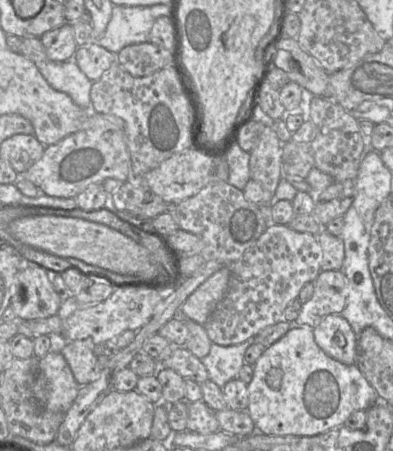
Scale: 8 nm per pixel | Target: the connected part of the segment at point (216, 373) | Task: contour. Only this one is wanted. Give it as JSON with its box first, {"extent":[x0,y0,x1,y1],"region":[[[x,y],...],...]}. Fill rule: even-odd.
{"extent":[200,337,256,388],"region":[[[252,337],[241,344],[230,346],[212,343],[208,355],[200,359],[208,371],[209,379],[223,388],[228,381],[237,378],[245,364],[245,352],[256,343],[255,340]]]}

